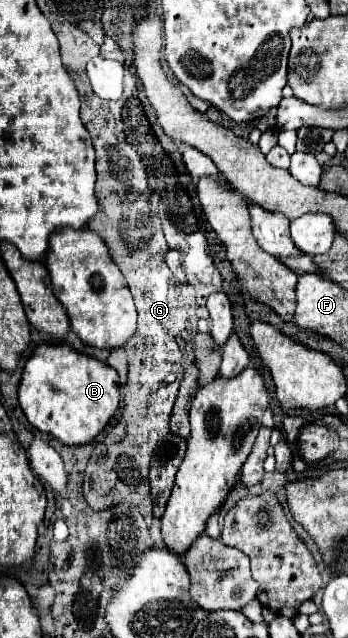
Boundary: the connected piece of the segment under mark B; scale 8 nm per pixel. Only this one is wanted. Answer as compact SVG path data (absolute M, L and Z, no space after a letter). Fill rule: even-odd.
M41 344L23 368L19 404L29 424L65 446L85 446L95 440L119 410L119 402L119 374L111 366L87 358L69 346Z

